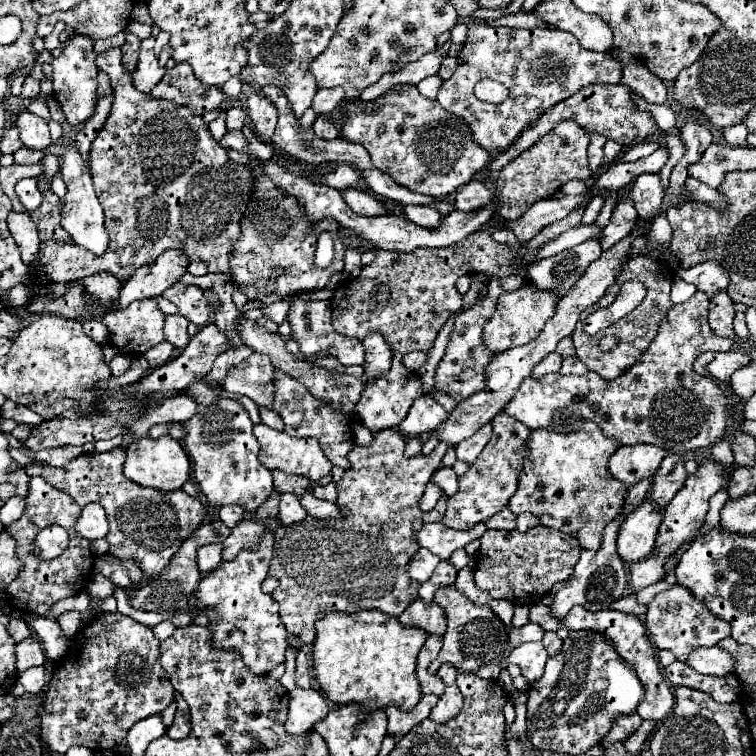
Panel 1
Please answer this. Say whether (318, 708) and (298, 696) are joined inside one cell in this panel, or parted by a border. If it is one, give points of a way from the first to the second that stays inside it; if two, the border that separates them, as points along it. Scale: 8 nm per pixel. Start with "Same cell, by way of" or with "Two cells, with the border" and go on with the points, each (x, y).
Same cell, by way of (311, 701)

